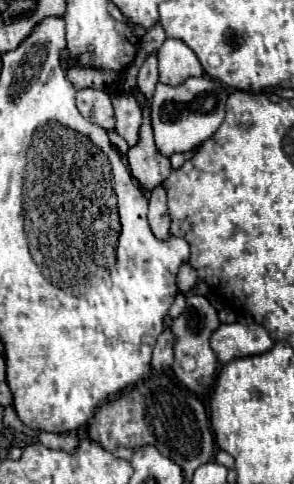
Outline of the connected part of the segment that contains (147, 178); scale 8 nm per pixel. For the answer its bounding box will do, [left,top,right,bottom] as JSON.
[128,109,172,191]

